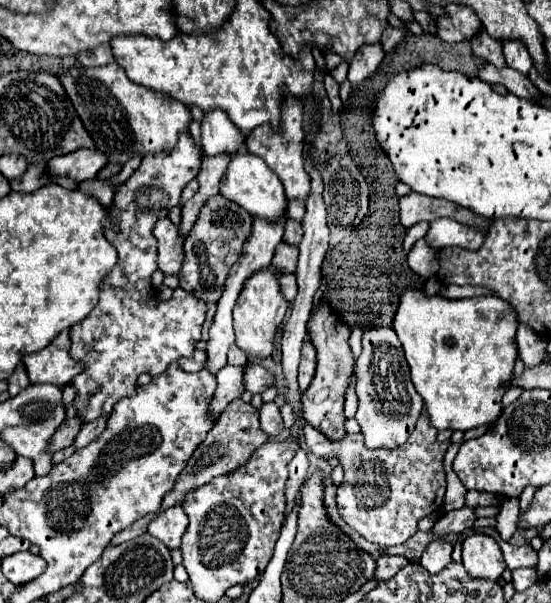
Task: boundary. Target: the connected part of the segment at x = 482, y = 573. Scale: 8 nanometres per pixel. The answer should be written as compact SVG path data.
M483 533L473 535L463 543L463 565L471 575L471 579L491 579L491 581L499 581L506 569L497 541Z

